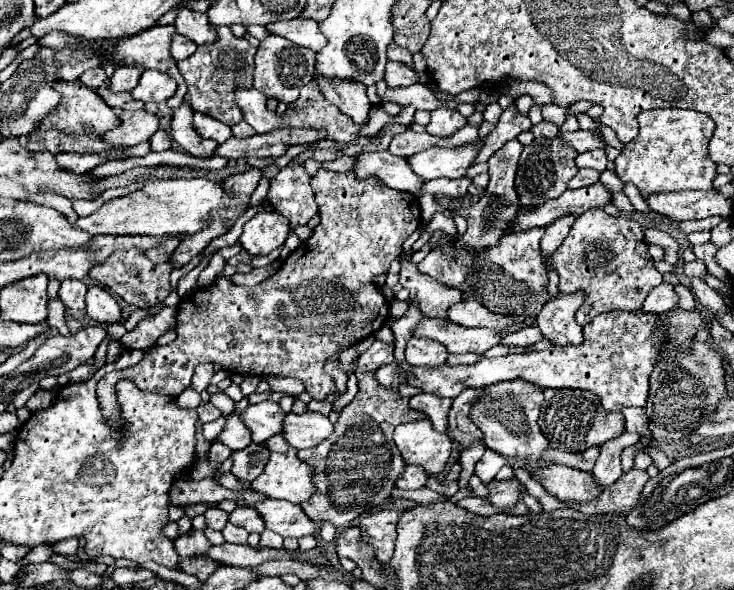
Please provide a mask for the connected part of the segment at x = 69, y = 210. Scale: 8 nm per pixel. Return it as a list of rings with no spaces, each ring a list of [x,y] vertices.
[[[36,194],[36,196],[30,196],[28,200],[30,202],[38,202],[42,206],[50,206],[50,208],[62,212],[68,218],[68,222],[76,222],[78,220],[78,214],[74,212],[72,202],[68,198],[64,198],[64,196],[58,196],[58,194]]]

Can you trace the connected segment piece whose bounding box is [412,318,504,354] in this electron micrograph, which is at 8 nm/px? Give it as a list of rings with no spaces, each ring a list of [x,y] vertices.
[[[422,318],[414,332],[414,338],[430,338],[438,340],[448,348],[448,352],[454,354],[482,354],[496,346],[500,342],[500,336],[504,332],[494,332],[490,328],[466,328],[466,326],[456,326],[450,320],[438,320],[438,318]]]

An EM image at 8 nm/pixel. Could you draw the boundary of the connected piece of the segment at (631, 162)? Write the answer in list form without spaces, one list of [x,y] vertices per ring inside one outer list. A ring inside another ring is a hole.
[[[646,110],[638,116],[640,134],[636,140],[626,144],[624,152],[614,160],[616,174],[622,182],[638,186],[642,196],[654,192],[676,192],[676,190],[712,190],[716,176],[716,164],[708,156],[708,144],[714,134],[714,122],[696,110]]]

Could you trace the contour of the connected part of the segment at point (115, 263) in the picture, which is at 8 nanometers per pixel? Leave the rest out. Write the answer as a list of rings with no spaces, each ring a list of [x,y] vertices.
[[[132,248],[132,250],[112,252],[108,256],[108,260],[104,260],[104,264],[96,264],[88,272],[88,278],[100,286],[106,286],[110,292],[118,294],[122,300],[126,300],[128,304],[132,304],[136,308],[152,308],[152,306],[160,304],[174,290],[170,286],[170,272],[174,268],[176,266],[172,262],[154,264],[146,258],[146,254],[140,248]]]

